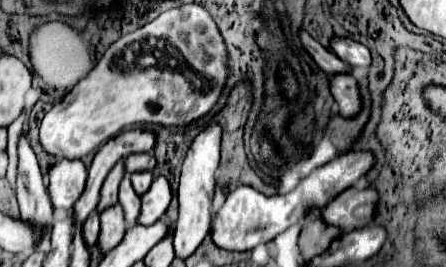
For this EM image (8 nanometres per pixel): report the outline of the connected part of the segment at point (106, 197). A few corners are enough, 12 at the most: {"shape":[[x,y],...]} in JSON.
{"shape":[[123,162],[109,172],[97,212],[117,204],[117,188],[125,176]]}

